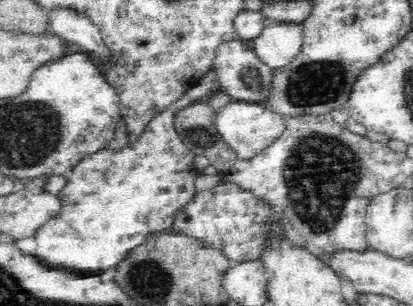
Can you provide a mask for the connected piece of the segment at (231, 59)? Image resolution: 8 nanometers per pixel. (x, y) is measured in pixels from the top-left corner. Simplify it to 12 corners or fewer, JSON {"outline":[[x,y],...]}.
{"outline":[[241,39],[218,45],[216,83],[233,101],[262,103],[270,66]]}

